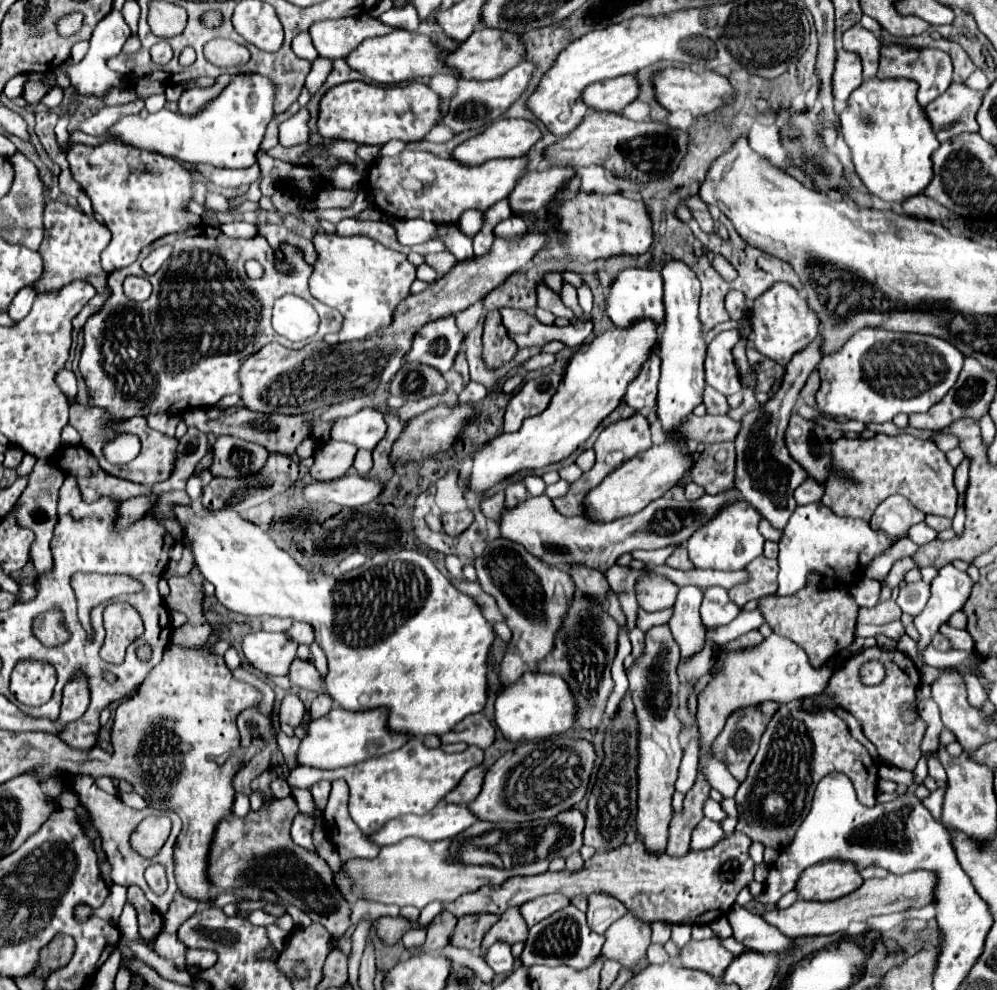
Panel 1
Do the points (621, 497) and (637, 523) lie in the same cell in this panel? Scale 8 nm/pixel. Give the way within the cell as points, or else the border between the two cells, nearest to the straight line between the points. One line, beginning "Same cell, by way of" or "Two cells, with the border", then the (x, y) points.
Two cells, with the border (583, 515), (585, 519), (595, 523), (607, 524), (614, 520), (622, 519), (624, 516), (631, 516), (636, 512), (640, 512), (650, 502), (663, 496)

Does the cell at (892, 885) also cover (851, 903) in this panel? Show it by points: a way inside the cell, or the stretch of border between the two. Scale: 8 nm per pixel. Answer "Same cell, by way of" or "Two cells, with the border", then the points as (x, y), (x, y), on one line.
Same cell, by way of (874, 901)

